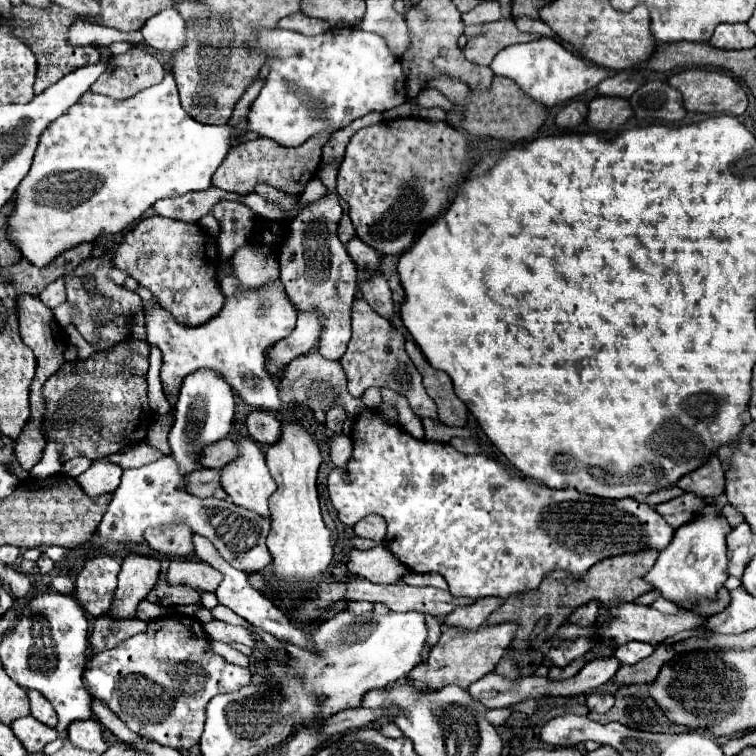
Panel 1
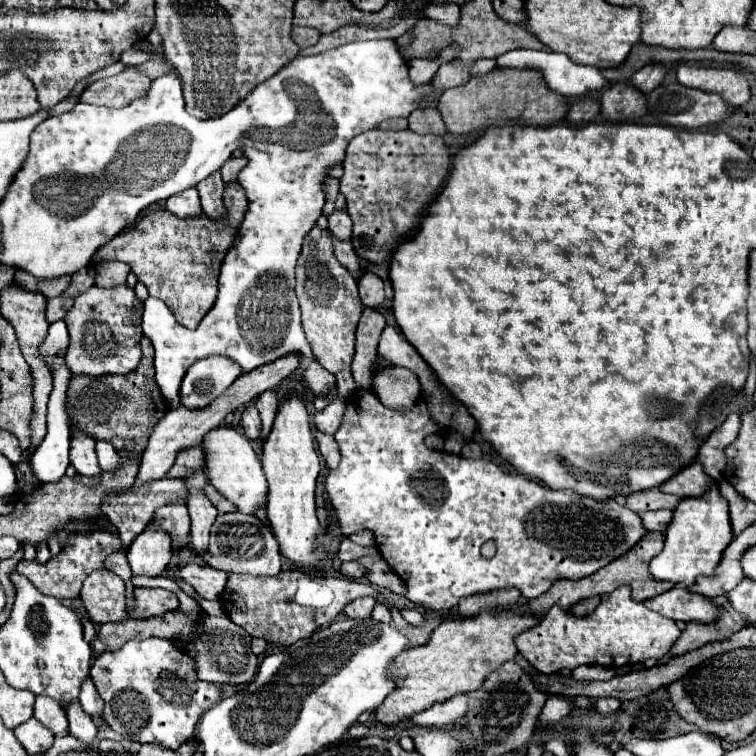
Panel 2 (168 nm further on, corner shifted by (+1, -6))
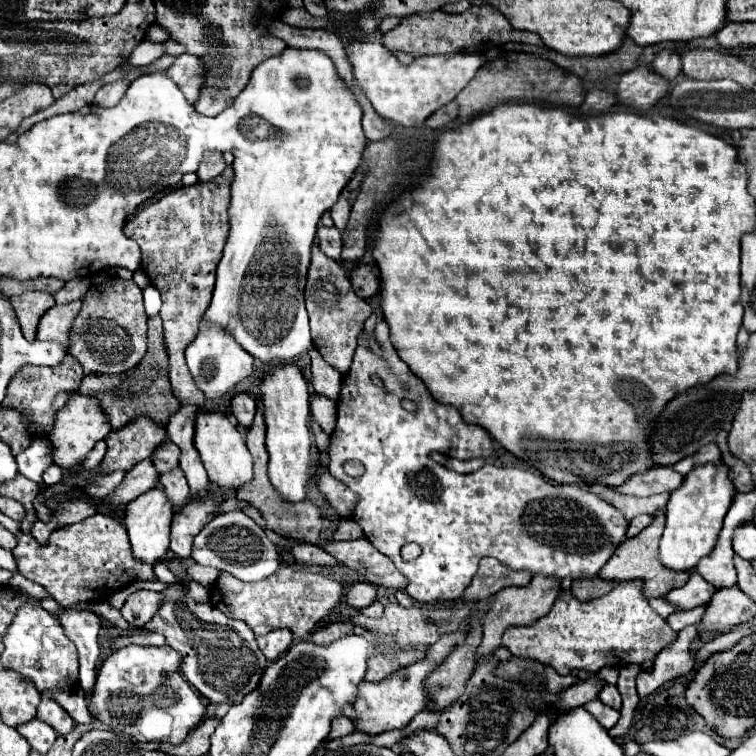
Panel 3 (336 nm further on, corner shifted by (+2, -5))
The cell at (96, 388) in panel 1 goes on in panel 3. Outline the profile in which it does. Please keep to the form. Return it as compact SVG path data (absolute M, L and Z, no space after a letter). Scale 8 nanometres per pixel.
M159 315L149 317L149 347L139 365L135 365L133 369L121 375L87 375L81 381L79 393L93 395L99 399L113 429L121 429L123 425L127 425L131 419L139 415L151 417L153 421L159 421L165 425L169 417L179 409L179 401L173 395L173 389L169 383L169 357L163 341L161 317Z

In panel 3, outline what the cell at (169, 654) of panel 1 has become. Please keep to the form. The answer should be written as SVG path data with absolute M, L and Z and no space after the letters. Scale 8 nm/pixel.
M127 645L113 651L99 669L95 689L89 699L89 711L95 719L117 733L127 733L137 741L157 741L179 745L195 729L205 713L201 695L185 681L179 669L179 653L169 645L141 647Z

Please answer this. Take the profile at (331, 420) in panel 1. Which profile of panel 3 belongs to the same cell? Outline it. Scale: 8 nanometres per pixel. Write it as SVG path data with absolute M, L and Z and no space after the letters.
M317 243L313 245L313 257L311 257L307 289L305 289L305 303L311 319L311 337L313 337L315 349L339 373L347 373L357 347L357 337L363 331L365 319L371 315L371 305L365 299L355 295L343 267L337 261L331 261L327 255L323 255Z

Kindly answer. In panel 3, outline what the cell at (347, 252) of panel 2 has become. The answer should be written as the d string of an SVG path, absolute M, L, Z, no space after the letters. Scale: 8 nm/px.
M319 227L317 229L317 243L319 243L319 249L327 255L327 257L331 257L331 259L335 259L335 261L339 261L341 259L341 249L343 249L343 241L341 241L341 233L335 229L335 227Z

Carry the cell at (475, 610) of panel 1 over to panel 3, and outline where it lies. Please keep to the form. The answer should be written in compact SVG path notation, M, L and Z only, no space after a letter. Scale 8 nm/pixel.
M485 557L483 561L479 561L479 571L475 573L473 583L467 587L467 593L463 595L463 599L465 601L485 601L505 587L527 585L531 577L533 575L529 571L513 571L499 561Z

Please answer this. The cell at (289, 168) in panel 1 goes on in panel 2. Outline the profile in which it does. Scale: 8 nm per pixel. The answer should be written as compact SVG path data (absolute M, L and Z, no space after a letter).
M240 156L240 158L230 158L222 168L220 168L220 174L222 174L222 180L224 184L232 184L232 182L238 182L238 174L240 170L248 164L248 158L246 156Z

